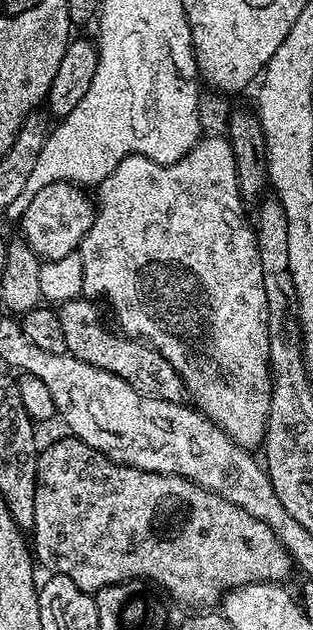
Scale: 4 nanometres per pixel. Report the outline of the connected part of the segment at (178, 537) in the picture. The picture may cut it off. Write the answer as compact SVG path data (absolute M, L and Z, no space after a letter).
M68 437L69 439L57 439L54 441L50 447L42 446L40 448L37 457L37 488L35 489L35 517L33 518L33 526L31 528L31 550L35 556L36 562L41 563L46 567L46 572L62 575L63 577L71 577L71 581L75 581L75 585L79 585L79 589L90 593L96 593L104 589L105 587L110 587L116 583L128 583L130 581L148 581L150 584L156 585L160 590L164 591L165 594L170 595L171 598L176 599L178 604L186 605L185 603L190 603L191 606L197 607L193 609L205 609L208 603L213 603L222 598L226 593L234 591L237 587L245 587L249 583L276 583L278 585L284 584L285 578L289 574L295 571L295 564L292 556L289 555L285 546L279 541L279 537L275 537L275 533L267 525L263 525L263 521L259 521L259 517L251 517L251 513L247 513L243 509L239 509L239 505L231 505L231 501L227 501L223 497L219 497L215 493L211 493L207 489L203 489L199 485L195 485L191 481L187 481L183 477L178 475L164 475L163 473L151 473L150 471L144 471L143 469L135 469L134 467L128 467L122 463L115 463L112 459L108 459L103 453L96 451L91 445L87 445L82 441L82 439L76 437Z

